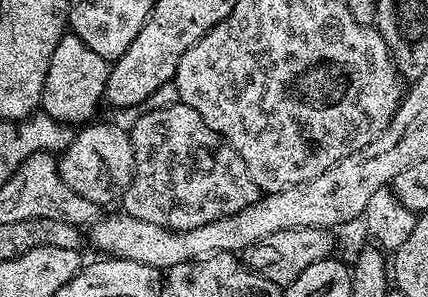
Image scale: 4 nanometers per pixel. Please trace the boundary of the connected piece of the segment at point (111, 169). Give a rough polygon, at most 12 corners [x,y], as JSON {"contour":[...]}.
{"contour":[[111,120],[75,130],[62,183],[97,207],[132,182],[129,130]]}

